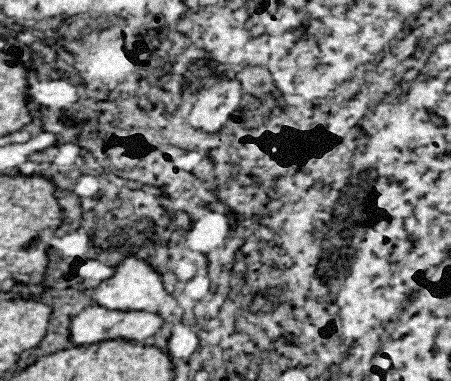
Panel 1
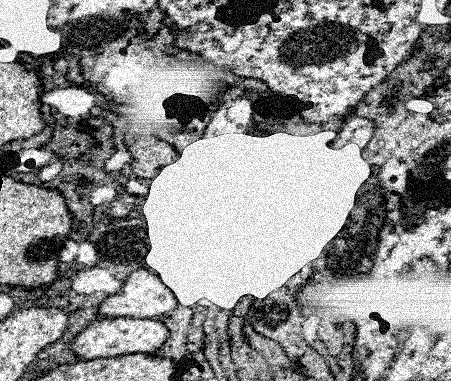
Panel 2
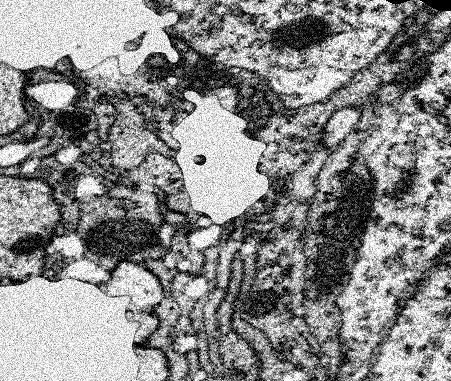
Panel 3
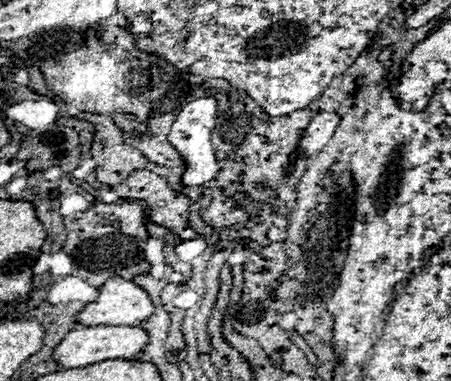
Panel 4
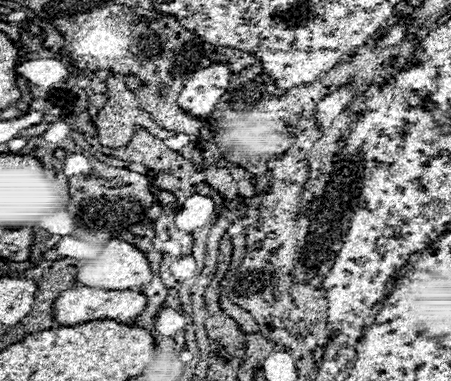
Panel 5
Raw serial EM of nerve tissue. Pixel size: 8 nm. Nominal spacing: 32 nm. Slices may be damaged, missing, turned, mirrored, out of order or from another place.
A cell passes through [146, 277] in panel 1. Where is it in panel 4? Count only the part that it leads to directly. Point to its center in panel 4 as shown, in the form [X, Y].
[120, 302]

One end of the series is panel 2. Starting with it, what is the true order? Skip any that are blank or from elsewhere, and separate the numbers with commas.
2, 4, 3, 5, 1

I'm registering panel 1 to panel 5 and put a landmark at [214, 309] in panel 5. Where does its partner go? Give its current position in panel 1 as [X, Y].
[228, 328]

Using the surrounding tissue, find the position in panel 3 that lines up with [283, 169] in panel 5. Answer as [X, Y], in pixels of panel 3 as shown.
[294, 187]

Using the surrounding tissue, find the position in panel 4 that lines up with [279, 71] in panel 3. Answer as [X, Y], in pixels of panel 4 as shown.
[258, 78]

